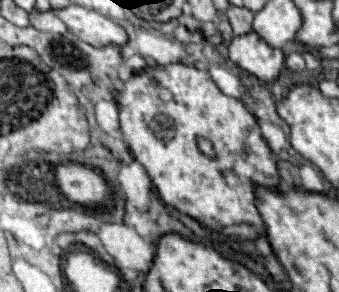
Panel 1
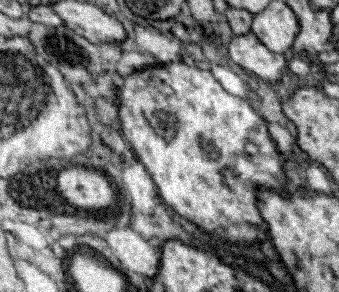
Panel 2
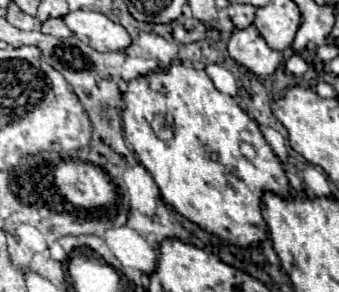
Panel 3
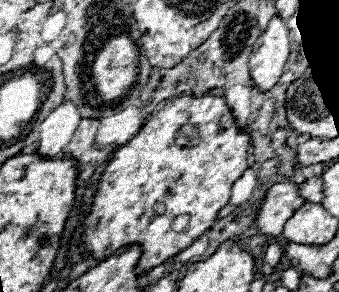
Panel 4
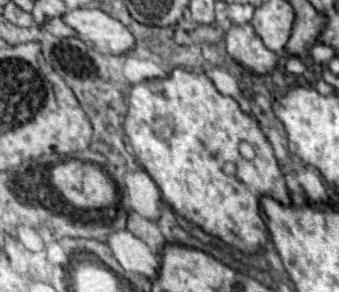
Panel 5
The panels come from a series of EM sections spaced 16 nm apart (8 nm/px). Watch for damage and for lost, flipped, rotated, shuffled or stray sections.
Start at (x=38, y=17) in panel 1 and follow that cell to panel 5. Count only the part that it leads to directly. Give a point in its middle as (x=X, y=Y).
(x=57, y=27)

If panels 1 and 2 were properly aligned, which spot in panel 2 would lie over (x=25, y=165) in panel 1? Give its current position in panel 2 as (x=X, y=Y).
(x=27, y=173)

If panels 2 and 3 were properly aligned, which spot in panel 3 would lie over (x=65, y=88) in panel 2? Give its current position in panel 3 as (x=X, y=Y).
(x=67, y=89)

